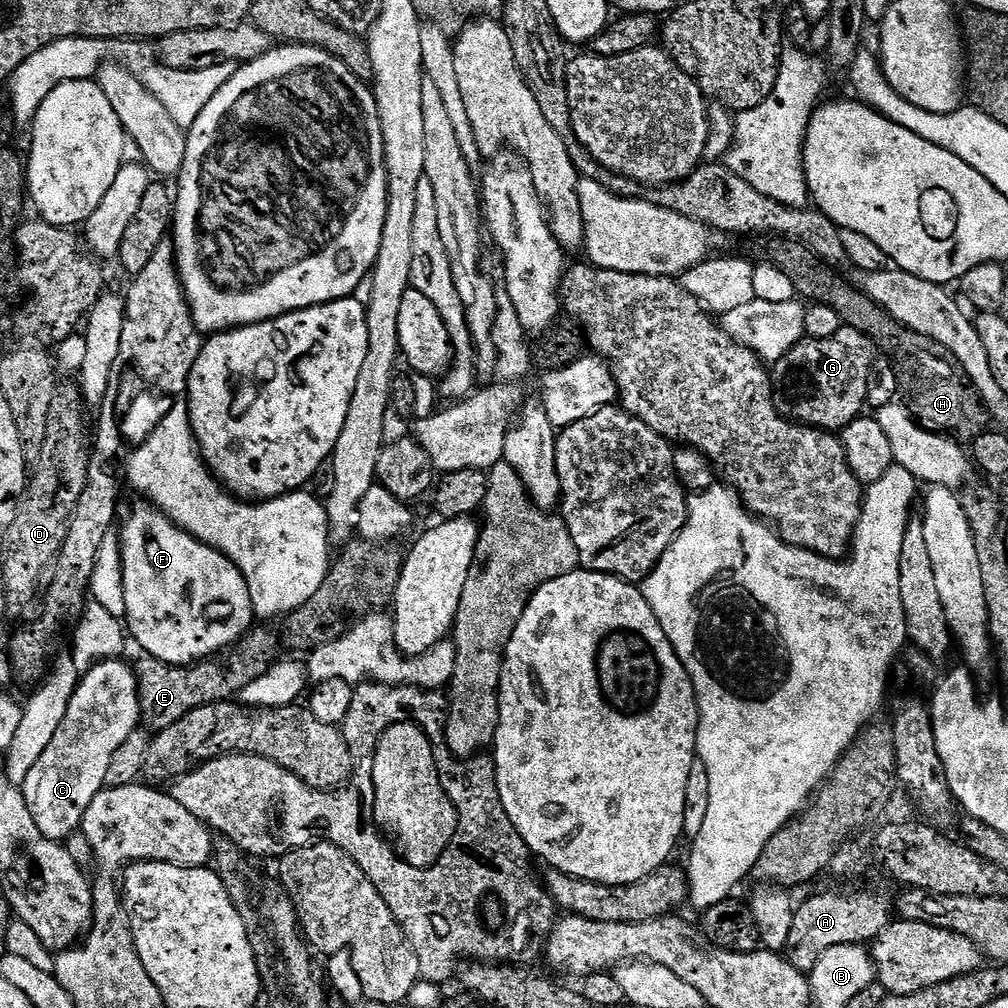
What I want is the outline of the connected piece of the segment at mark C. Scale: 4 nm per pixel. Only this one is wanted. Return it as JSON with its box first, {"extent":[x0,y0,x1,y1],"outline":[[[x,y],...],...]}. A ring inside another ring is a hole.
{"extent":[22,658,141,842],"outline":[[[120,658],[103,659],[81,675],[57,734],[46,746],[34,768],[26,775],[22,787],[24,801],[35,825],[46,838],[64,842],[79,829],[86,814],[86,806],[90,806],[92,799],[104,788],[106,769],[110,767],[112,756],[118,751],[118,746],[122,746],[122,742],[126,742],[126,738],[137,731],[141,723],[136,673],[131,663],[123,664],[122,661]]]}

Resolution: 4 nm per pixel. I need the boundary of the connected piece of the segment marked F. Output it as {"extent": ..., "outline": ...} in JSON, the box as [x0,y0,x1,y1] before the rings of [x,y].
{"extent":[118,506,254,666],"outline":[[[143,506],[144,508],[136,508],[128,517],[123,520],[118,528],[120,537],[120,569],[124,575],[124,593],[126,594],[126,628],[138,643],[144,647],[143,651],[147,655],[152,656],[155,660],[161,660],[167,664],[178,664],[181,666],[191,666],[198,660],[207,660],[209,656],[215,656],[218,652],[223,652],[226,648],[231,648],[245,632],[249,631],[254,624],[254,613],[252,603],[250,602],[250,590],[246,586],[246,582],[242,578],[242,574],[234,565],[225,558],[221,552],[214,551],[210,546],[203,544],[201,540],[196,540],[188,532],[183,532],[181,528],[177,528],[172,521],[166,519],[161,512],[156,511],[151,506]]]}

